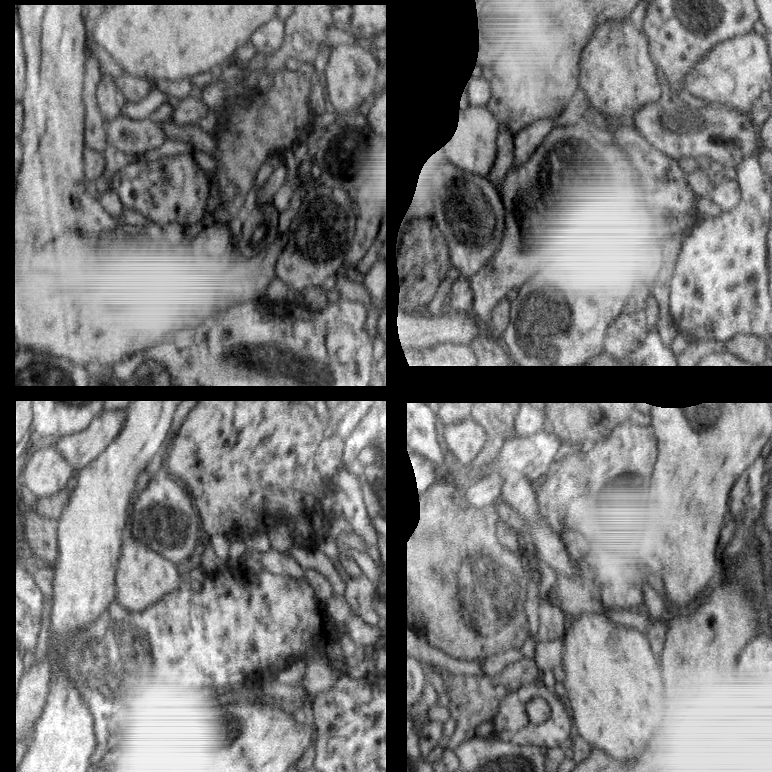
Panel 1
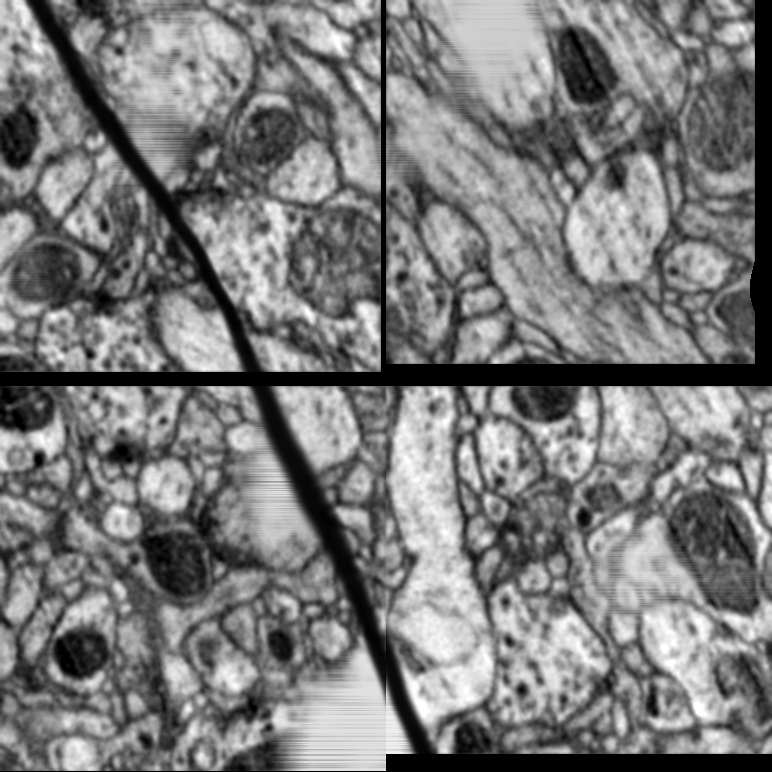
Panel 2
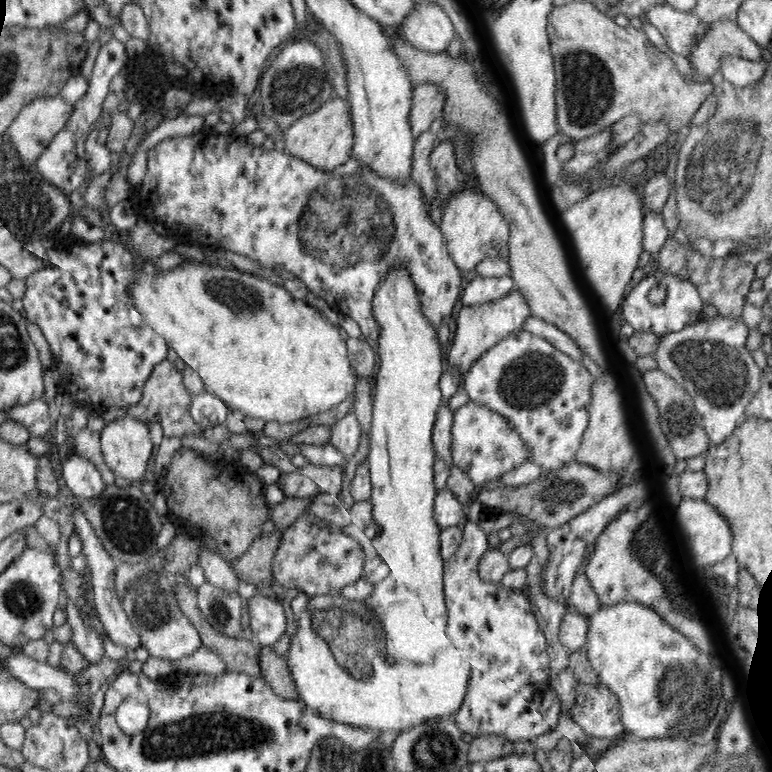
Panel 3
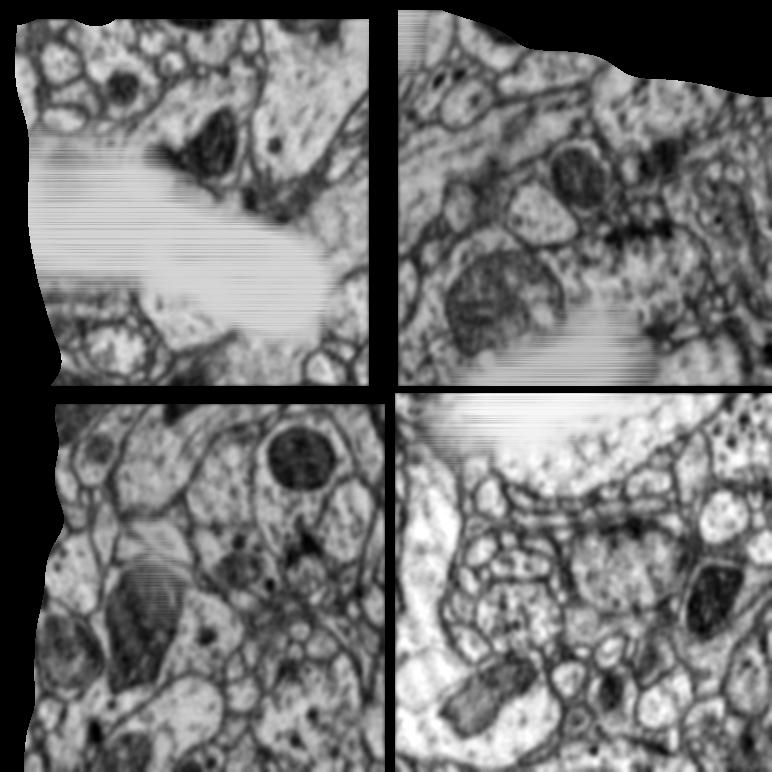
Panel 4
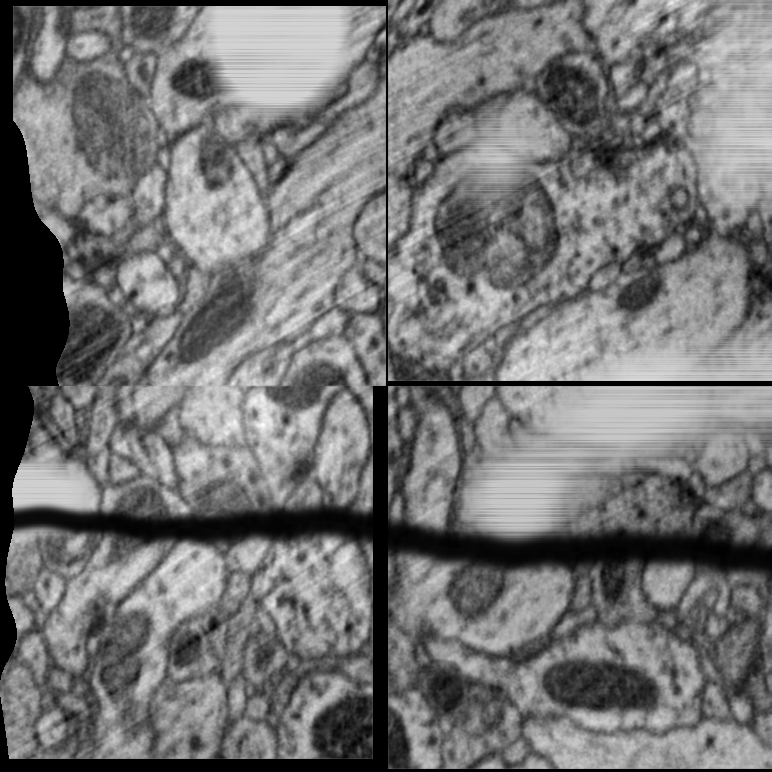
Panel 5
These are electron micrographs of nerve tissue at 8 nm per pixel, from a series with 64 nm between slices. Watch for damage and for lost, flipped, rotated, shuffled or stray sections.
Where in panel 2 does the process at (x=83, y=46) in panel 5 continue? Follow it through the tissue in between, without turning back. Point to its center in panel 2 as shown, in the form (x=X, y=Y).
(x=733, y=33)

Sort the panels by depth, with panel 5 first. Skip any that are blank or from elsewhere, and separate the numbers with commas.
5, 4, 2, 3, 1

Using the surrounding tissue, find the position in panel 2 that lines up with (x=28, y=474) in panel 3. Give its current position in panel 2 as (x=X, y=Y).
(x=67, y=531)

